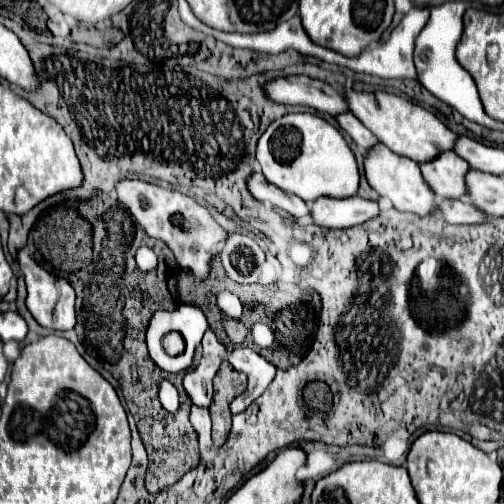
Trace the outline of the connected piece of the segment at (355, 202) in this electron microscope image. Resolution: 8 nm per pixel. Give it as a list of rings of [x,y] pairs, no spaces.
[[[359,195],[351,199],[317,199],[313,203],[313,221],[329,229],[347,229],[379,215],[379,203]]]

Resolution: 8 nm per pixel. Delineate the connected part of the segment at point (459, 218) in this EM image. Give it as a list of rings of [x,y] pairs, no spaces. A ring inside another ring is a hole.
[[[445,199],[439,207],[439,217],[457,225],[481,225],[487,223],[487,215],[475,207],[471,207],[465,199]]]

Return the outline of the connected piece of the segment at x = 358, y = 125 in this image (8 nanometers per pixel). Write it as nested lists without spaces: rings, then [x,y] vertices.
[[[351,113],[351,115],[337,115],[339,125],[351,135],[351,139],[363,149],[363,151],[371,151],[377,145],[377,137]]]

